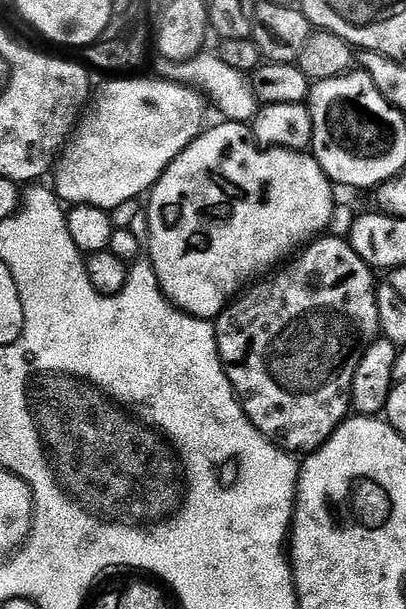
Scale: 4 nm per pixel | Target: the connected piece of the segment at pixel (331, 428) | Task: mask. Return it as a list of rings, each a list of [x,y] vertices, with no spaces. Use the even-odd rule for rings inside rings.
[[[326,237],[311,241],[286,264],[291,266],[283,265],[277,271],[275,278],[267,277],[262,280],[267,282],[251,285],[213,323],[218,355],[248,420],[287,452],[317,450],[346,421],[351,413],[352,376],[356,376],[364,352],[380,334],[375,271],[350,247],[345,237]]]

